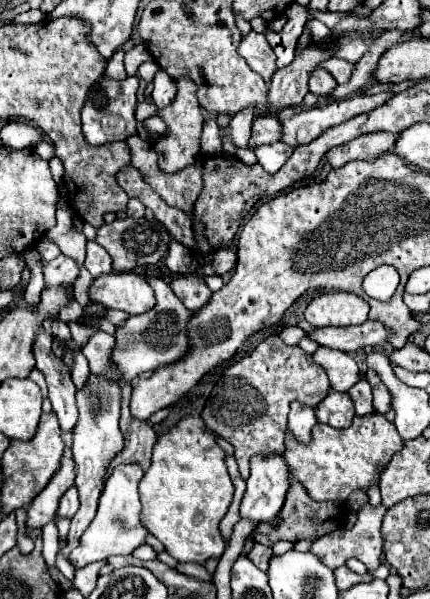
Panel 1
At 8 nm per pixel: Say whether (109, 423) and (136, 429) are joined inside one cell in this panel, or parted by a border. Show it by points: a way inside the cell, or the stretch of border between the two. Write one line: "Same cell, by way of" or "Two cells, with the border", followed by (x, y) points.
Two cells, with the border (107, 475), (112, 459), (124, 448), (123, 433), (119, 428), (122, 404), (120, 380)

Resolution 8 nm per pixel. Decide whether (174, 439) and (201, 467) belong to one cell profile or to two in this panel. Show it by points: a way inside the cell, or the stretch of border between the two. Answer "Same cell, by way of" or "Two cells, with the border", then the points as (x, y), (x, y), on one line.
Same cell, by way of (184, 455)

